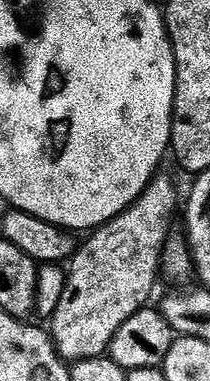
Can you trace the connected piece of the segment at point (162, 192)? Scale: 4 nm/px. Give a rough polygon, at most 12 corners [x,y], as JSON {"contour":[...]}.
{"contour":[[155,175],[85,237],[52,317],[63,360],[101,357],[151,303],[178,188]]}

